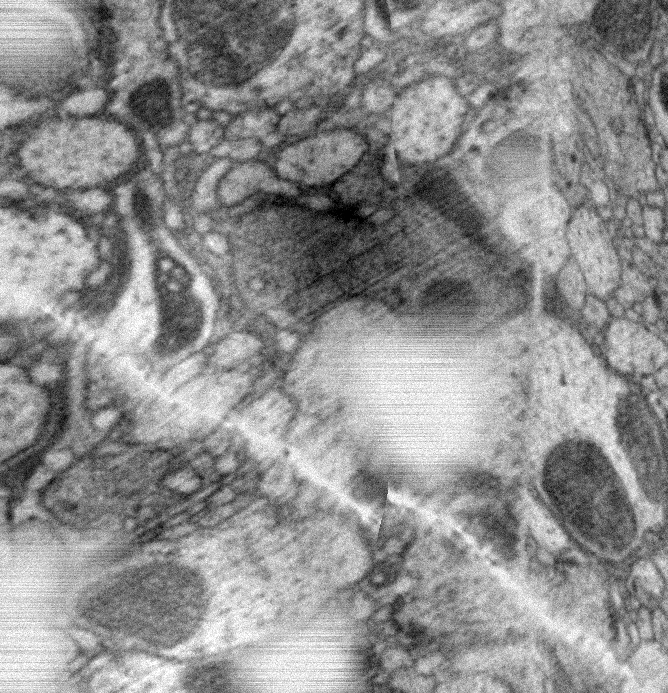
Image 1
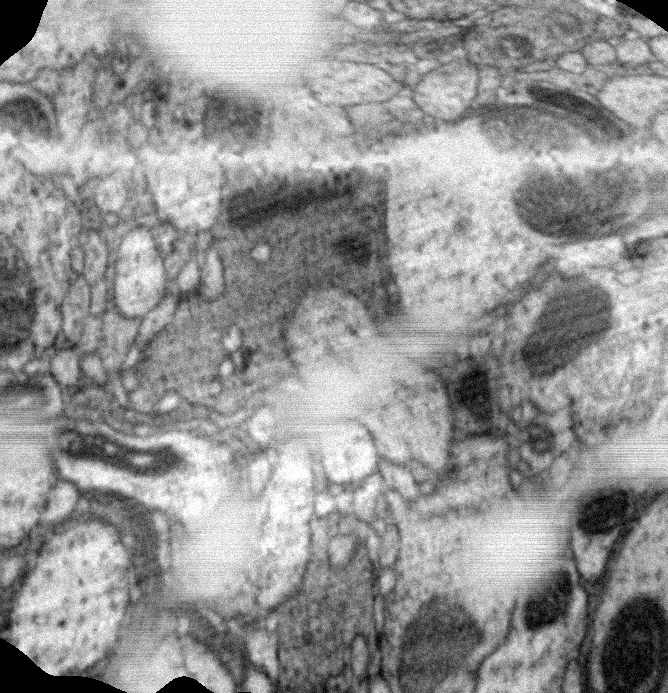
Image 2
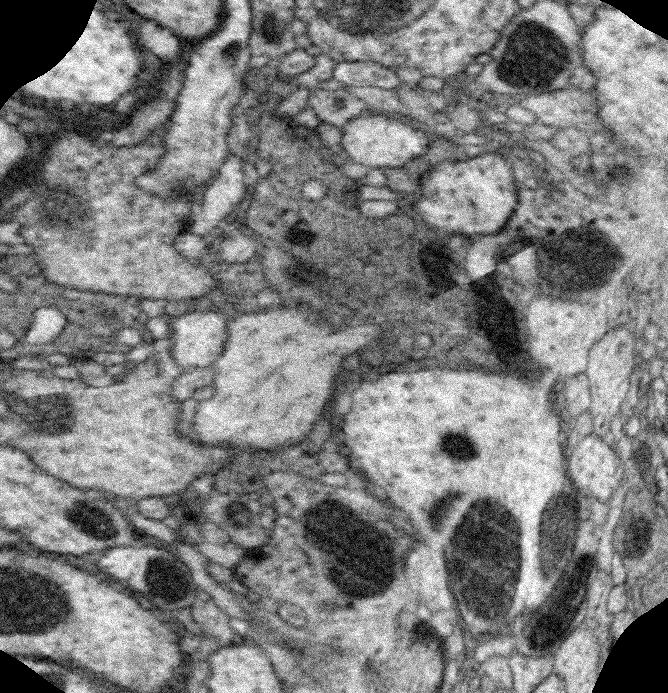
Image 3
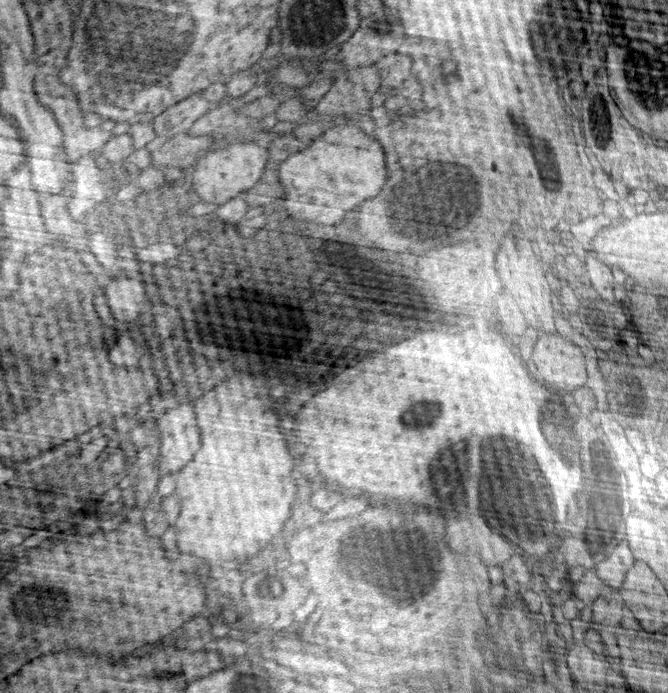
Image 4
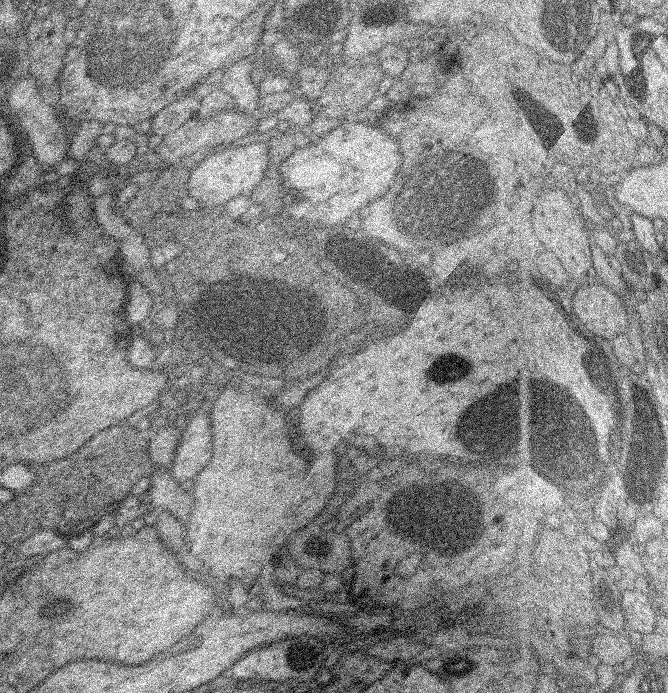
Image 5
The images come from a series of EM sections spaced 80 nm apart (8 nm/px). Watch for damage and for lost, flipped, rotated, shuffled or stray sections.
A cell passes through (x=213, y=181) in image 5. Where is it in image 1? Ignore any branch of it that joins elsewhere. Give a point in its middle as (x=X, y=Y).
(x=320, y=161)

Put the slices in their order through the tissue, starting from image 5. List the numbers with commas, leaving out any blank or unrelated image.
5, 4, 3, 2, 1

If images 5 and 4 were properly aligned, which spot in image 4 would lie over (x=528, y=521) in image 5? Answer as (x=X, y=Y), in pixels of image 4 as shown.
(x=473, y=570)

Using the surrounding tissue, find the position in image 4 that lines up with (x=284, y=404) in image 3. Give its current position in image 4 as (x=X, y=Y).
(x=267, y=470)

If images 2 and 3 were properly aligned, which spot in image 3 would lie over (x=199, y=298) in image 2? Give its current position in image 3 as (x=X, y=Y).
(x=371, y=200)

